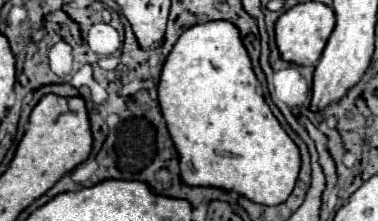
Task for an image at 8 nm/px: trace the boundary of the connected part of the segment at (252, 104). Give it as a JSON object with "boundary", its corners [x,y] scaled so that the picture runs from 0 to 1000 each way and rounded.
{"boundary":[[[558,95],[500,122],[458,204],[421,348],[421,475],[458,656],[474,692],[479,819],[500,846],[574,846],[622,864],[685,928],[743,928],[770,882],[796,710],[786,656],[722,529],[696,430],[680,421],[680,348],[664,321],[653,222],[632,176],[632,131],[606,95]]]}

